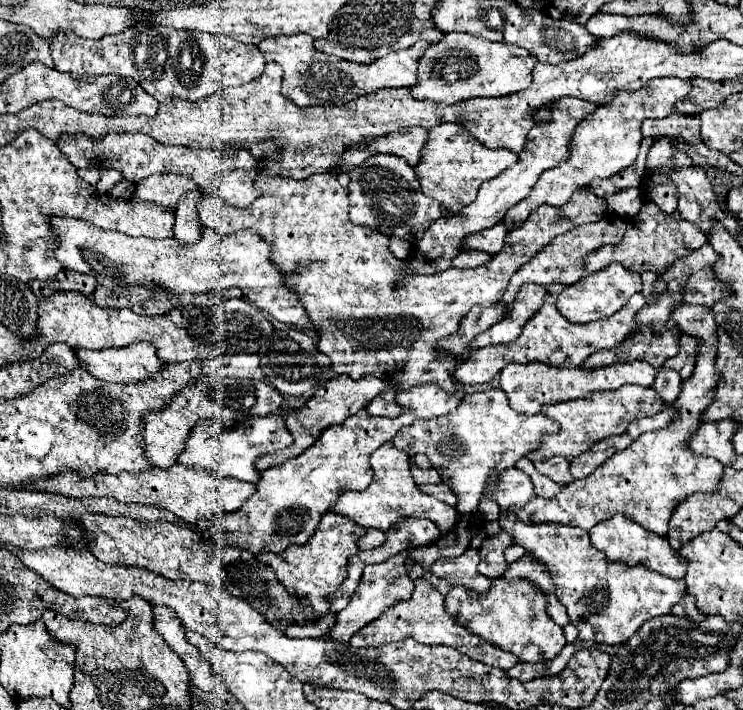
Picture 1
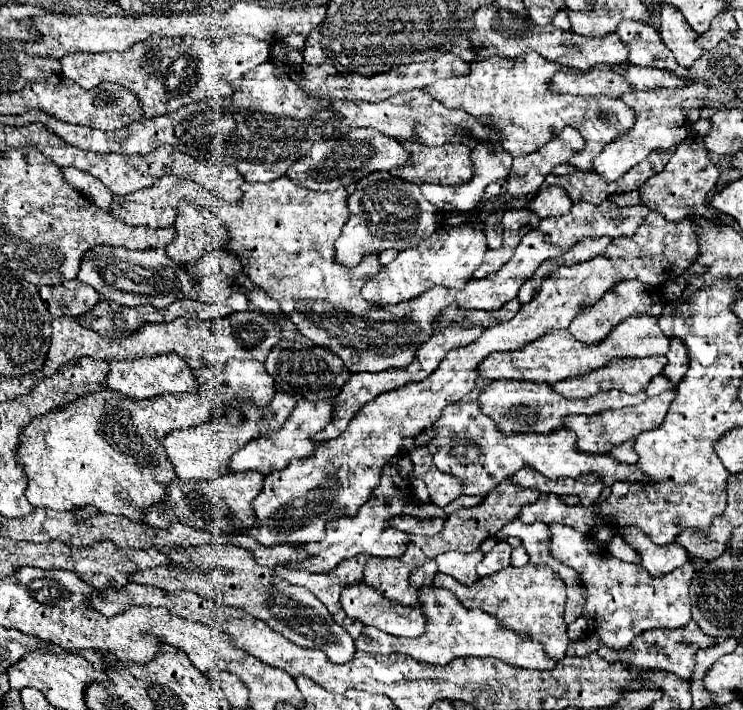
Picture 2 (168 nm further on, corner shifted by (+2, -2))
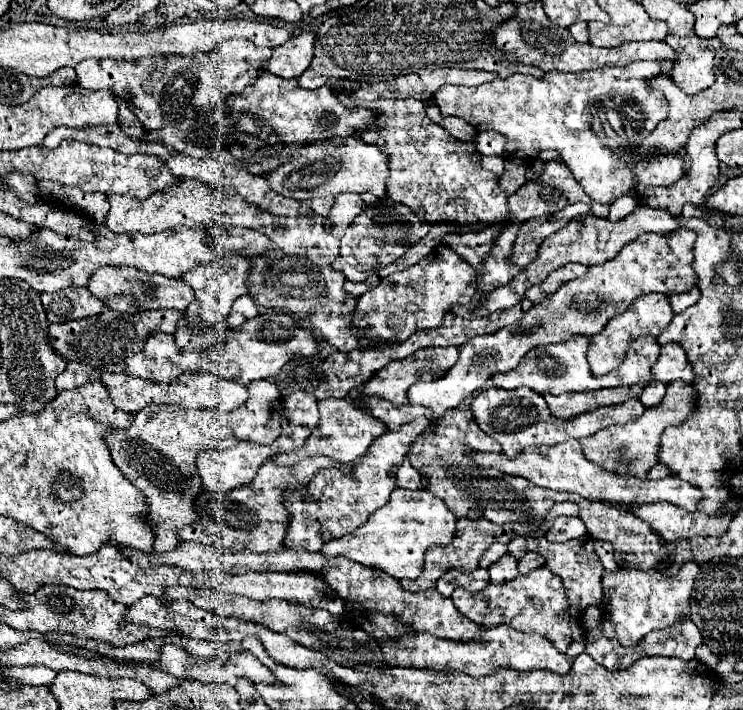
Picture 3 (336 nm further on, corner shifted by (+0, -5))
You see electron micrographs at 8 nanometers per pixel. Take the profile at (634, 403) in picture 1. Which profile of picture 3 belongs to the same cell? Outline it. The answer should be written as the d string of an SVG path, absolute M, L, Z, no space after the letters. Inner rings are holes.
M673 381L667 385L665 399L655 409L645 409L643 417L639 421L633 421L631 425L615 425L611 429L601 429L599 433L585 437L581 441L583 453L591 457L597 465L601 465L607 471L613 471L617 475L633 475L637 479L647 479L649 471L659 463L659 449L661 449L661 435L667 429L667 425L681 425L689 419L689 415L695 411L699 393L695 391L693 383L687 381Z

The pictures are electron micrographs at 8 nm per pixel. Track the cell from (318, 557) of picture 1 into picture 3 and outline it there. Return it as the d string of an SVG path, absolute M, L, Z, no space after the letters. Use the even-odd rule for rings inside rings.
M395 489L387 505L379 507L365 525L325 545L325 557L345 555L347 559L371 569L381 569L395 579L417 579L423 571L425 551L433 545L447 545L453 539L457 517L447 509L445 501L423 491Z

